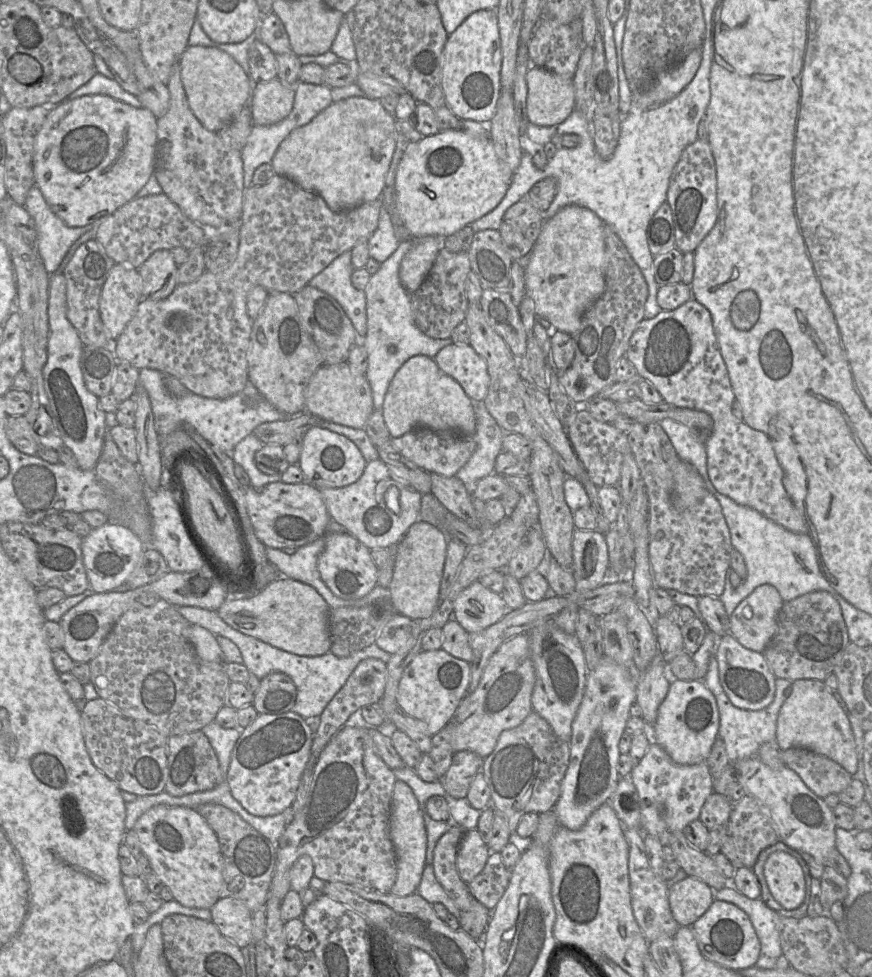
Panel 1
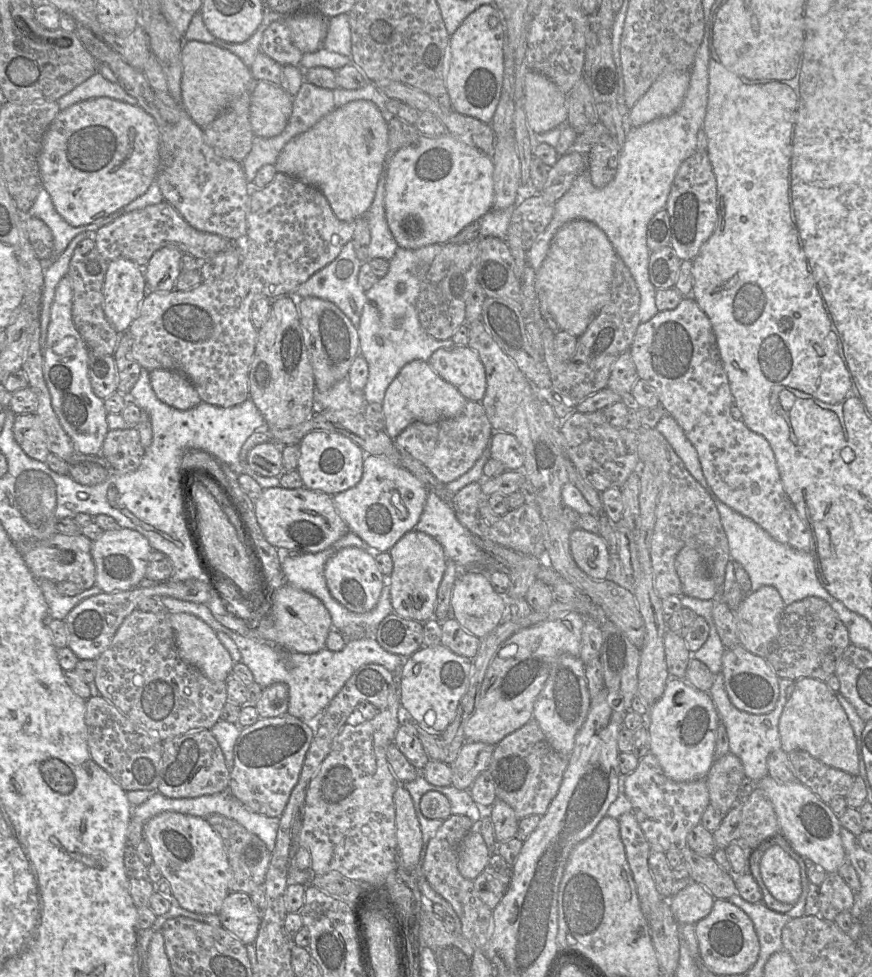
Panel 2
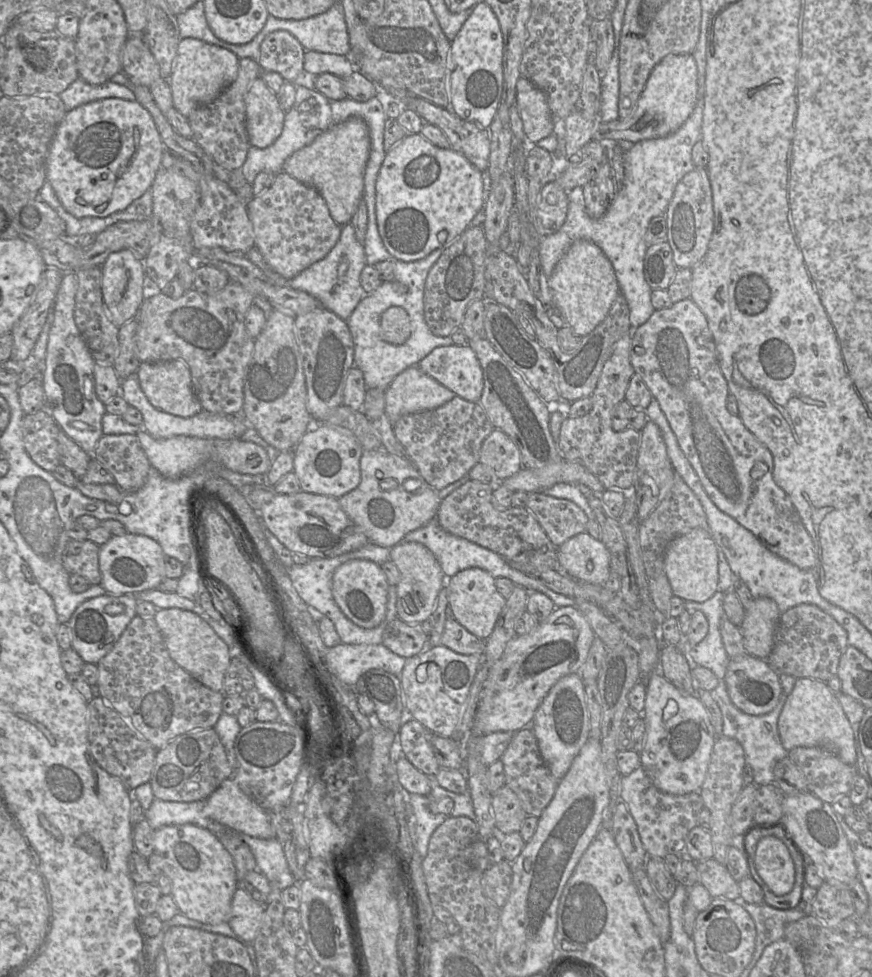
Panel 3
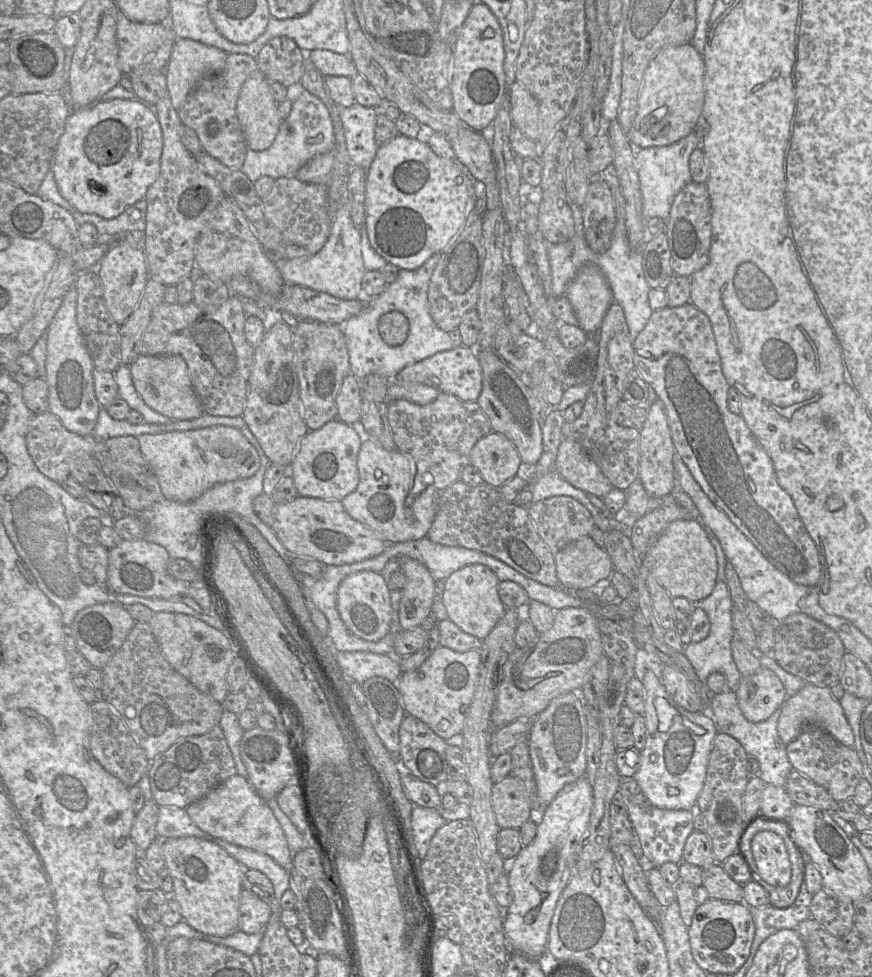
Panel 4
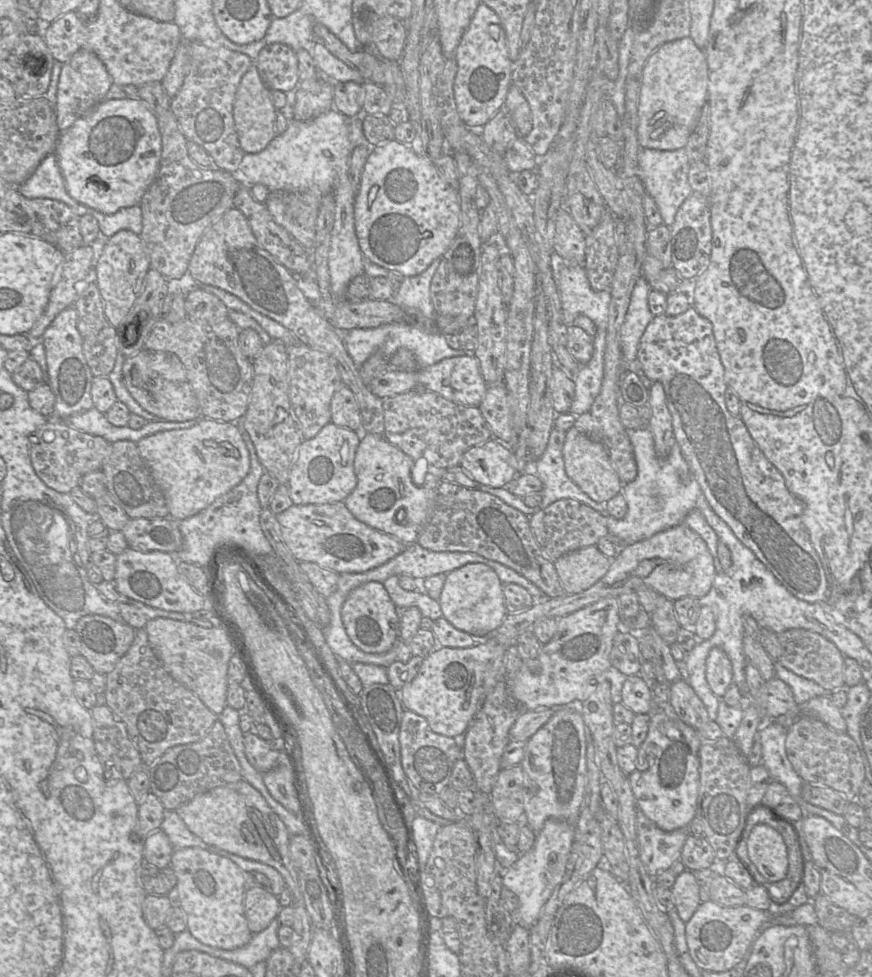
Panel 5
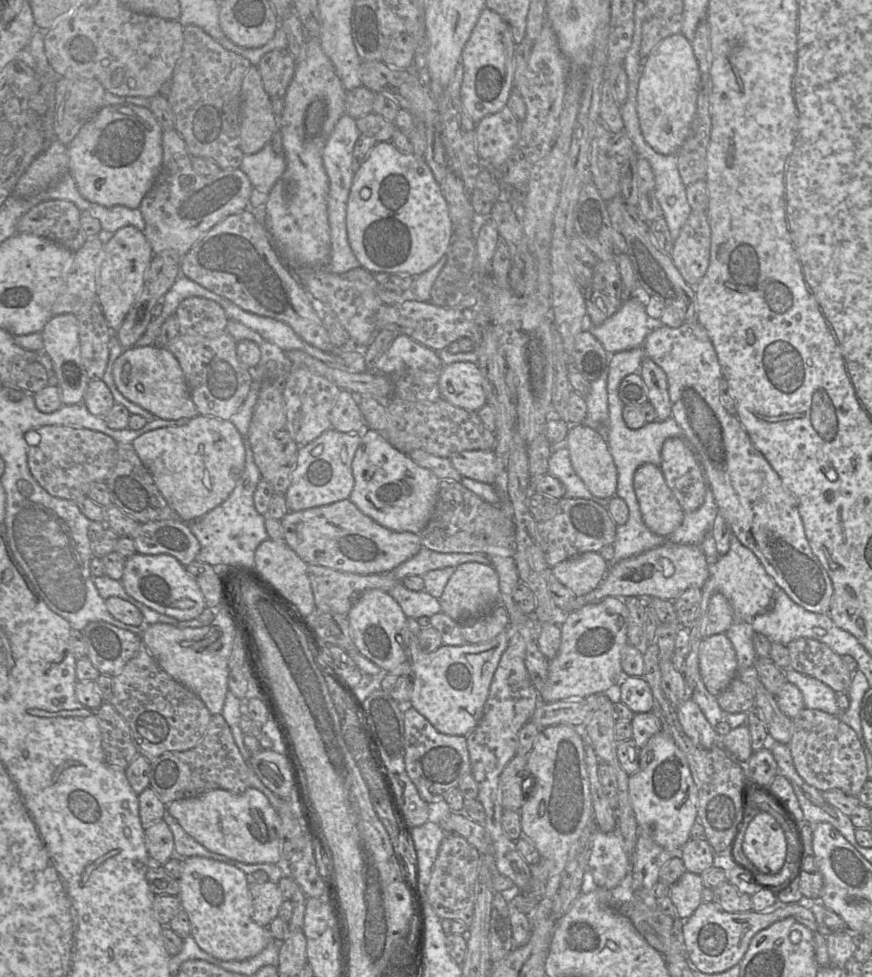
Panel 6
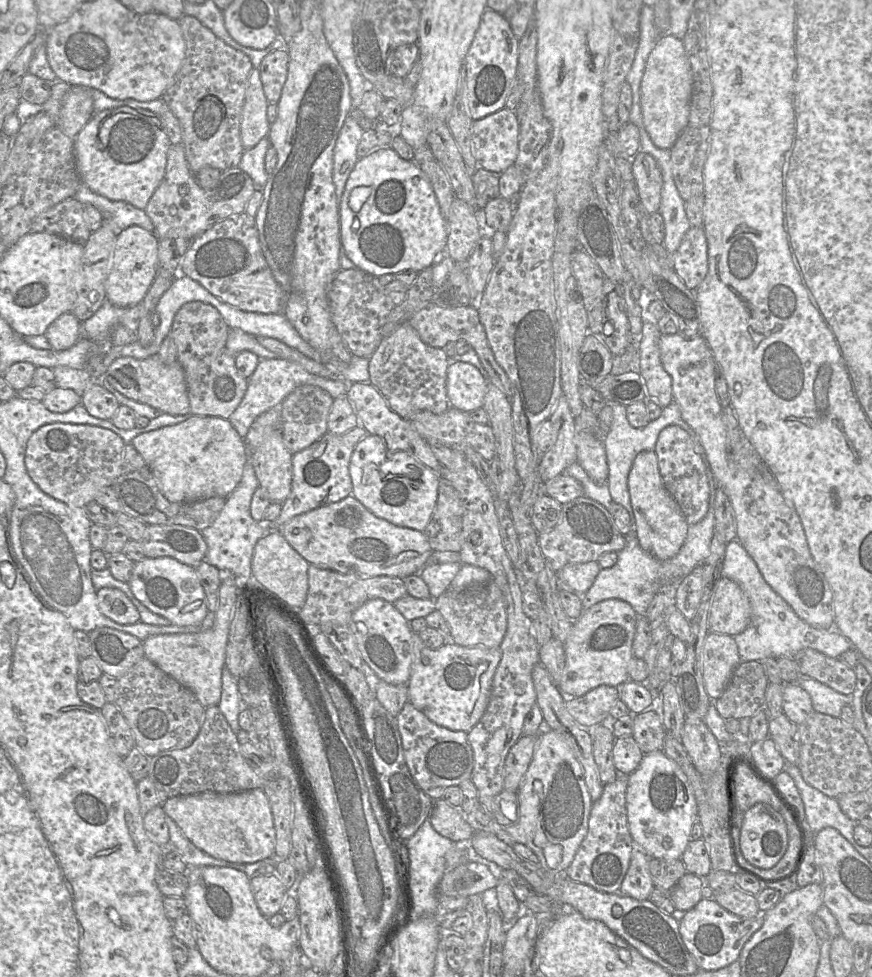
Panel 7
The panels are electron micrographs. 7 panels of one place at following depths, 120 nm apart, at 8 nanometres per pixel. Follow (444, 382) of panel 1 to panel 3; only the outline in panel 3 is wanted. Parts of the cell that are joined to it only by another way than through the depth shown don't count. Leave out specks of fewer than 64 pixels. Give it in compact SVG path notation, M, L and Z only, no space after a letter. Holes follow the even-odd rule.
M411 366L398 374L385 390L385 414L392 424L400 417L438 408L456 394Z

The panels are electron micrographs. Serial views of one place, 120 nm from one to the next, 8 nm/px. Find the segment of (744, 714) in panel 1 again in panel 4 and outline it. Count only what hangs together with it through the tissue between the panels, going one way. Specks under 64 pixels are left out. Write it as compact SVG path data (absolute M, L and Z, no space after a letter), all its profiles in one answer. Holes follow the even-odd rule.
M725 691L712 695L709 707L703 711L709 713L717 726L718 732L728 734L738 740L748 757L754 757L759 763L759 777L766 785L784 787L788 775L793 769L786 753L786 746L778 735L778 720L781 707L768 719L753 723L748 721L739 708L736 692Z

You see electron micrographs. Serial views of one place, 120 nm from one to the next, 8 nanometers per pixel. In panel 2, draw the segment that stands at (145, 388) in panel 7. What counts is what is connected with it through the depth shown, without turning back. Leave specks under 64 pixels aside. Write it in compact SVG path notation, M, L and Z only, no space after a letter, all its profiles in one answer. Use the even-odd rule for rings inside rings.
M155 369L149 378L157 398L168 406L186 411L201 402L190 379L180 371Z

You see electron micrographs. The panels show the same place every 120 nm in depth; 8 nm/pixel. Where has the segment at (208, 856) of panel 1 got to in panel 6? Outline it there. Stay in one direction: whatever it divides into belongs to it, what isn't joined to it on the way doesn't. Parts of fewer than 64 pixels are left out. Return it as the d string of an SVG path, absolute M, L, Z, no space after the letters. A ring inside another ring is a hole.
M182 858L177 897L189 918L191 936L203 951L221 961L249 959L274 940L268 927L258 925L252 918L253 904L246 875L235 866L214 859Z

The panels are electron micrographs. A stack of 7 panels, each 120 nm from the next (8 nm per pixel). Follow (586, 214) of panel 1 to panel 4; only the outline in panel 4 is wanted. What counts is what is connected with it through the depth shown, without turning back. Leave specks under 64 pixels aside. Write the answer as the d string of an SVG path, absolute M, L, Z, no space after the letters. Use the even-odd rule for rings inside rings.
M595 264L583 266L568 285L565 296L579 327L587 335L598 335L602 321L614 303L612 290L599 267Z

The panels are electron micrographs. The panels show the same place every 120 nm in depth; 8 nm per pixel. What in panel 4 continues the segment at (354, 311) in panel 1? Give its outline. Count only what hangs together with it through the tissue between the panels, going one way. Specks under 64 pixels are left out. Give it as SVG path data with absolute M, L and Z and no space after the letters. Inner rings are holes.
M349 202L341 206L332 218L329 237L322 249L313 256L297 259L271 257L285 284L307 287L345 300L363 297L362 278L366 273L361 252L361 231L351 219Z

